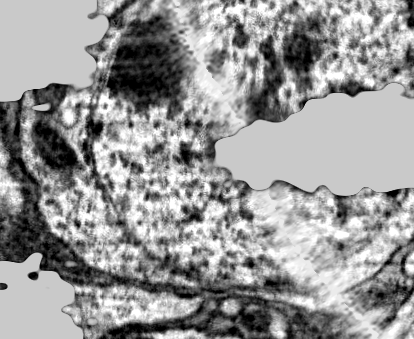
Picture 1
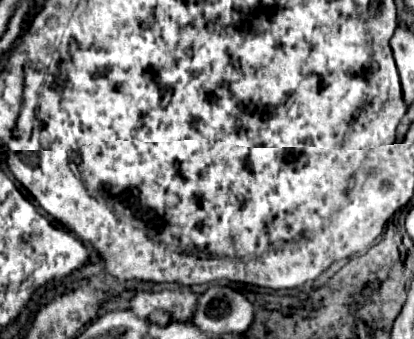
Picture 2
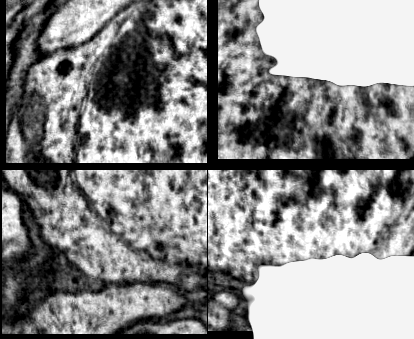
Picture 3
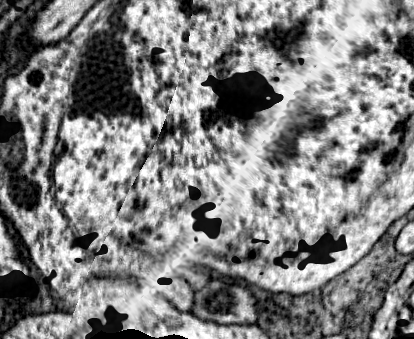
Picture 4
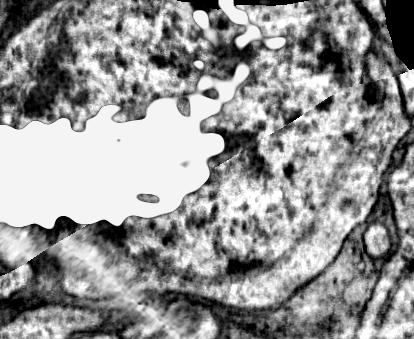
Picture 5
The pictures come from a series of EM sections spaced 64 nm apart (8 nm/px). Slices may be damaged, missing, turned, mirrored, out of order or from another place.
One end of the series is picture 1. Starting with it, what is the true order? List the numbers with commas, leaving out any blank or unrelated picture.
1, 3, 4, 5, 2

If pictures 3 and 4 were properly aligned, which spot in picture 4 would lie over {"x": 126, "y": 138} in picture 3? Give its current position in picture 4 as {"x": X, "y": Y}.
{"x": 105, "y": 150}

